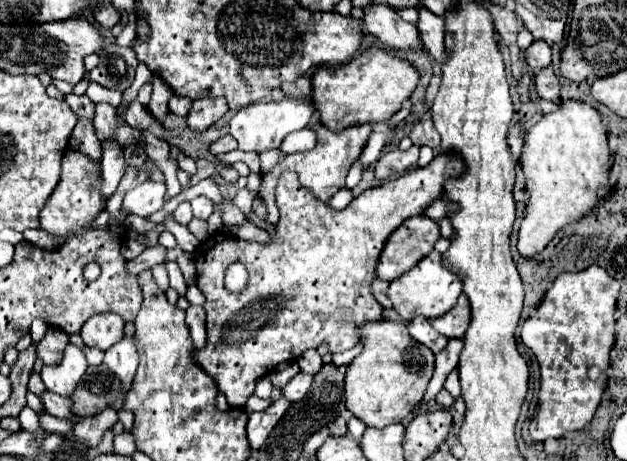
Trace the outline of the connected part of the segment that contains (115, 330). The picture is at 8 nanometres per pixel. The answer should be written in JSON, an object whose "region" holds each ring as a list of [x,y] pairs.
{"region":[[[102,312],[86,320],[80,336],[86,346],[108,350],[124,336],[124,324],[126,322],[122,322],[120,316],[114,316],[114,312]]]}

